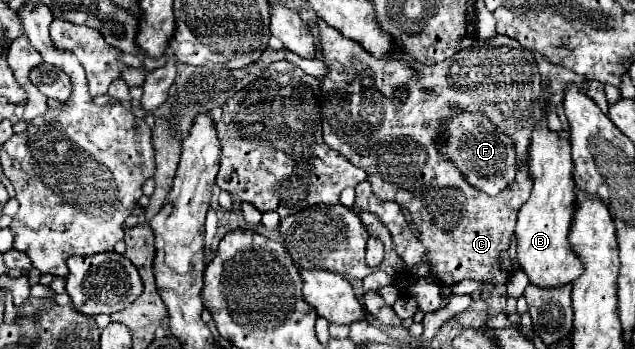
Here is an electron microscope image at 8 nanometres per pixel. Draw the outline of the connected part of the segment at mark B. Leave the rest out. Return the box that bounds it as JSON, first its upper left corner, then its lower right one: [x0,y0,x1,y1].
[517,102,583,286]

